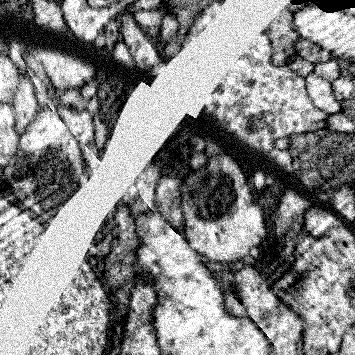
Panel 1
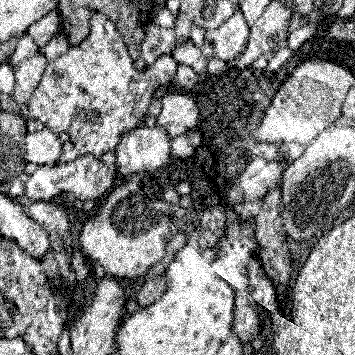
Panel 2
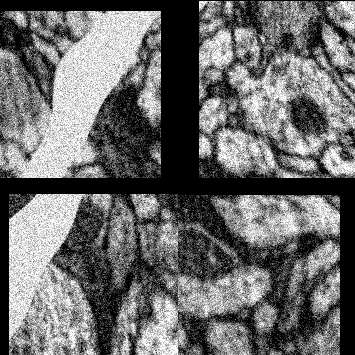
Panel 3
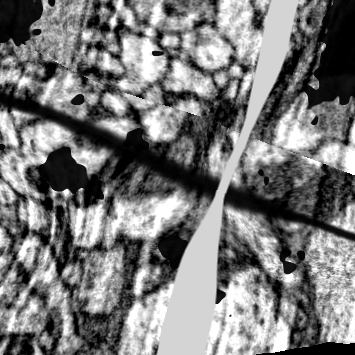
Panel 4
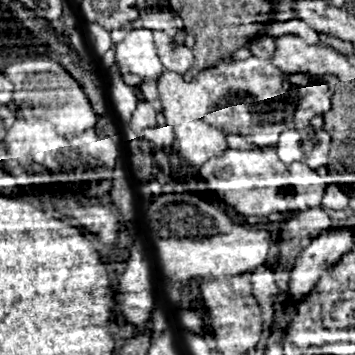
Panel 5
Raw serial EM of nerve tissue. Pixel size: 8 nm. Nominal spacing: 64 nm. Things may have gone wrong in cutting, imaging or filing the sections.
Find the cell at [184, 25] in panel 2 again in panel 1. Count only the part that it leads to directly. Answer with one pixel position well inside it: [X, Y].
[256, 103]

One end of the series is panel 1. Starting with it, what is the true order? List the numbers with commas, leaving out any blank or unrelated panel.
1, 2, 3, 5, 4

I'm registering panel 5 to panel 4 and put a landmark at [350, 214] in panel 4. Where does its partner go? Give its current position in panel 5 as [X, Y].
[35, 223]

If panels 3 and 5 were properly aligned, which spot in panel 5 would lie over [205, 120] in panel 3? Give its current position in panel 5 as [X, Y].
[137, 124]

